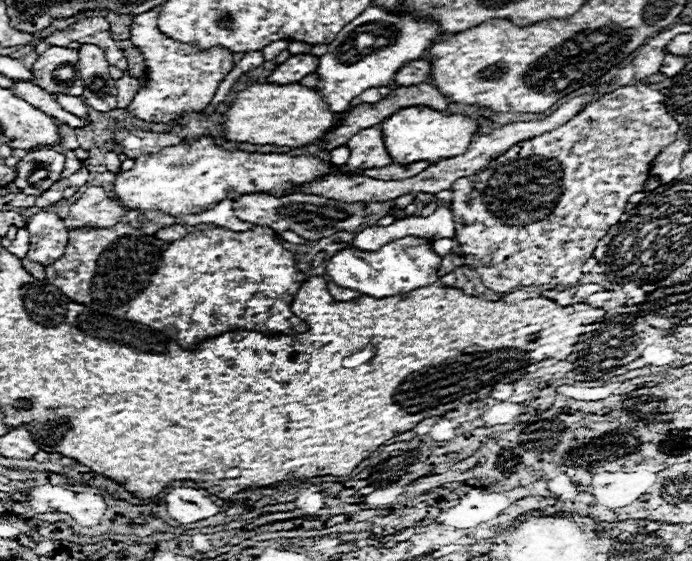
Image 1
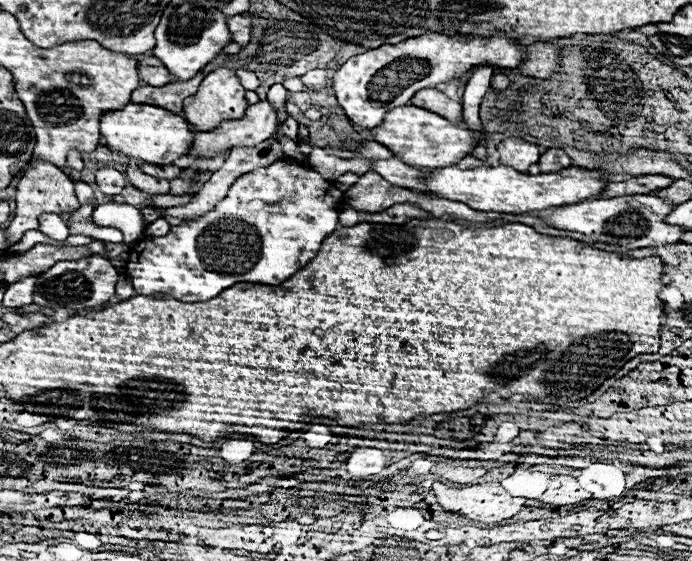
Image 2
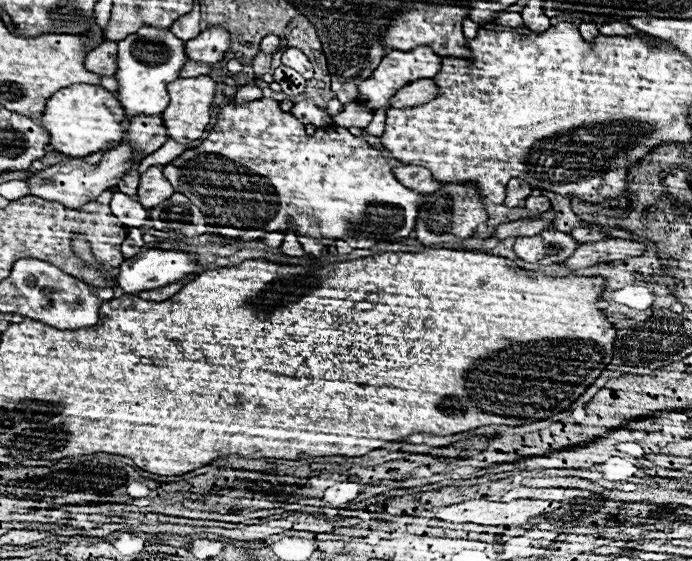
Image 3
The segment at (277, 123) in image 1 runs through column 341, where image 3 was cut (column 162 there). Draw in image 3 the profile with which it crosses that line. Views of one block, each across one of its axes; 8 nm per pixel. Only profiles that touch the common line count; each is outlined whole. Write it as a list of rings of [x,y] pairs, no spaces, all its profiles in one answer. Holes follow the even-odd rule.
[[[194,76],[194,78],[178,78],[168,84],[170,94],[170,106],[162,112],[164,126],[168,130],[168,136],[180,144],[188,144],[192,140],[202,138],[204,128],[210,122],[210,104],[214,98],[216,82],[210,76]]]

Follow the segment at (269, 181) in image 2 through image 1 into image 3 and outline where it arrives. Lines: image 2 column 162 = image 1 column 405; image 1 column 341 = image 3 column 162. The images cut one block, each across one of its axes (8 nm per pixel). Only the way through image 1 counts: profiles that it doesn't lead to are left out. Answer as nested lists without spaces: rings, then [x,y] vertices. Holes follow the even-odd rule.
[[[146,250],[120,264],[116,286],[126,294],[140,294],[172,284],[180,278],[196,278],[198,264],[186,252],[174,250]]]

